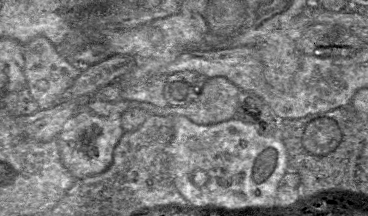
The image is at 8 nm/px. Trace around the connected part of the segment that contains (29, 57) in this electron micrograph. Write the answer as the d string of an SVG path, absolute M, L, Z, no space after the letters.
M37 36L23 46L24 75L27 88L39 109L49 109L60 103L62 94L74 83L81 68L68 61L45 36Z

